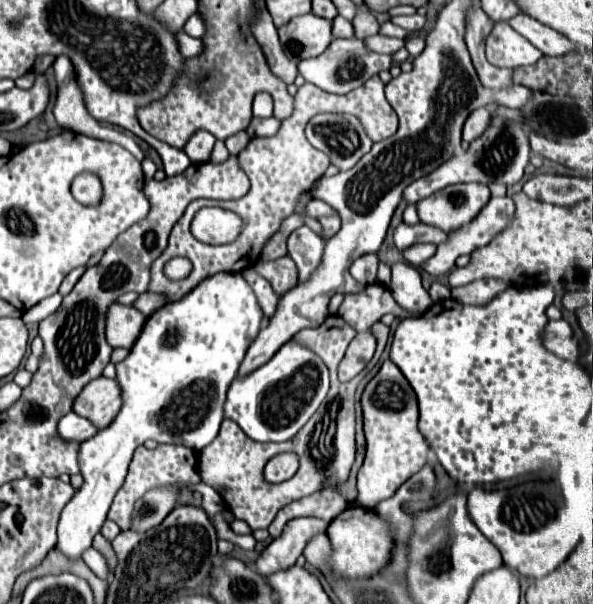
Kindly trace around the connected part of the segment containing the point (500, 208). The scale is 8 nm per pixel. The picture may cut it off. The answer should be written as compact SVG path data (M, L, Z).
M491 197L489 203L479 211L479 215L471 223L467 223L465 227L459 227L459 229L447 233L447 241L443 241L443 243L437 245L437 253L431 259L427 259L421 265L421 269L425 269L431 275L449 273L455 267L455 259L459 255L469 255L471 251L487 245L493 239L493 235L497 235L499 231L503 231L507 227L507 223L511 223L513 211L515 211L515 203L511 201L511 197Z

